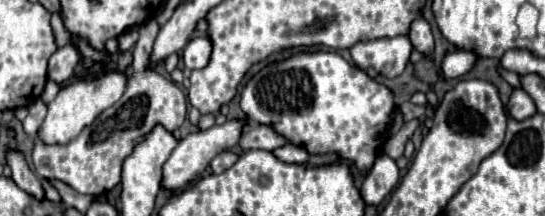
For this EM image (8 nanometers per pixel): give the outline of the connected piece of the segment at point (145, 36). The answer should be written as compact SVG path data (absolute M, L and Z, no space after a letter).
M148 20L140 26L140 38L134 46L134 62L130 66L128 88L124 96L104 110L90 126L86 126L72 142L68 144L44 144L42 140L34 146L34 168L38 176L48 180L62 180L72 186L80 194L104 194L120 184L122 180L122 164L126 156L134 150L134 146L160 124L168 132L174 132L182 126L187 116L187 96L182 88L168 78L160 76L150 68L152 46L158 35L158 22Z

